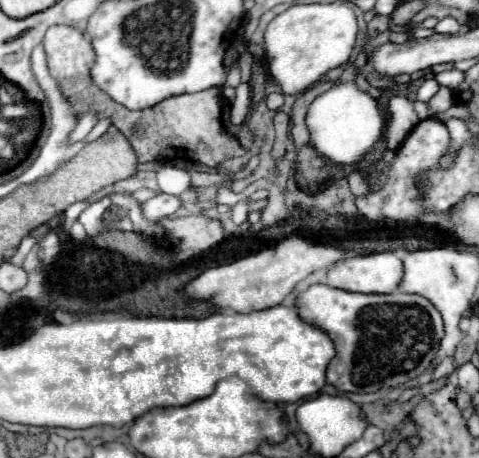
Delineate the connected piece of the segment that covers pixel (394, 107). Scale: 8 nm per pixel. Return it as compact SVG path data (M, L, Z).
M391 97L389 101L389 125L387 125L387 147L395 153L405 137L413 131L413 125L421 121L413 109L413 103L407 97Z

